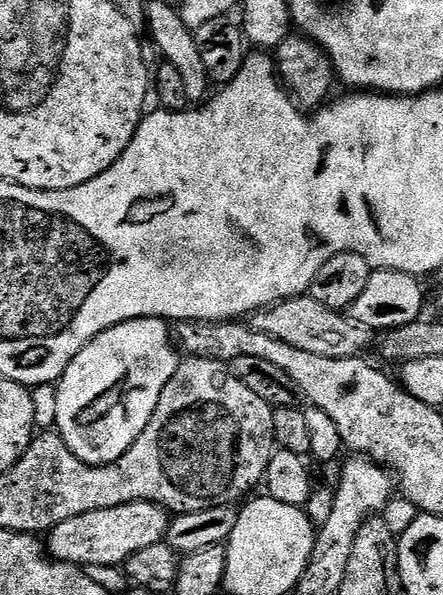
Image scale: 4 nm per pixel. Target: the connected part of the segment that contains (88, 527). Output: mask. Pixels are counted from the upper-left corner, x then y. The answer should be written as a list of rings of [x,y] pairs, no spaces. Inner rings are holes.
[[[145,500],[110,506],[106,510],[90,510],[90,514],[66,518],[66,522],[47,533],[46,552],[53,560],[75,564],[84,570],[90,566],[120,566],[138,554],[138,550],[165,543],[169,523],[168,509]]]

